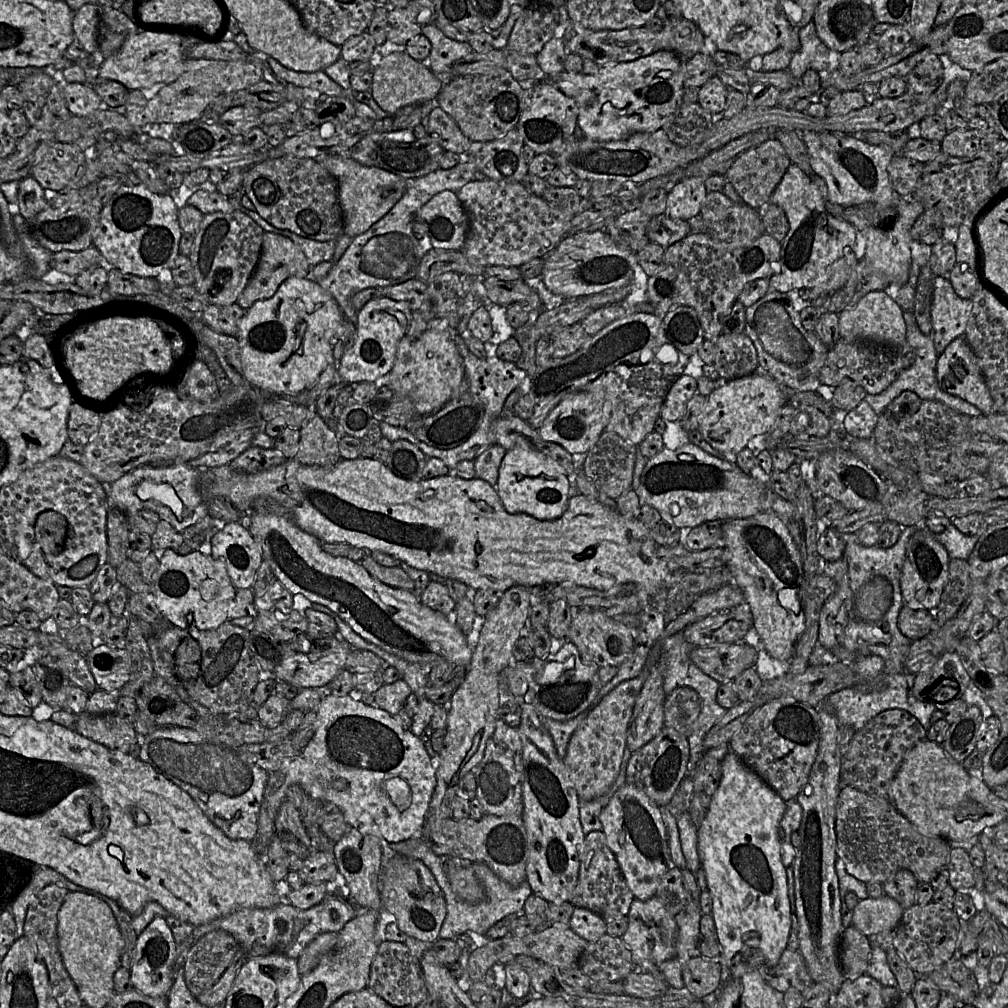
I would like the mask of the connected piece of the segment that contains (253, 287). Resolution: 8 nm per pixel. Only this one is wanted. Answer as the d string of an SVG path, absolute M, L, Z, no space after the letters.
M264 230L261 235L257 264L237 303L242 309L248 310L255 302L271 298L279 286L293 276L309 279L312 268L308 255L296 240L281 232Z

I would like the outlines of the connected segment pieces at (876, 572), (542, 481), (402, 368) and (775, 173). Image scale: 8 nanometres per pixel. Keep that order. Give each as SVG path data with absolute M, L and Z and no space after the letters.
M925 521L903 527L897 542L889 548L882 548L879 545L866 547L860 544L856 533L843 534L846 547L842 557L834 562L827 561L825 565L824 574L836 582L836 589L820 610L818 643L830 651L842 663L852 663L857 658L871 655L880 656L884 660L884 669L879 680L879 686L872 687L867 686L867 684L856 685L832 693L824 701L824 707L827 707L833 712L840 725L849 725L855 731L861 730L868 721L879 713L889 709L902 709L909 712L926 730L932 725L930 718L936 710L935 704L933 702L919 700L913 696L912 688L915 675L909 673L905 667L905 660L912 640L902 634L898 627L898 616L901 608L904 606L900 586L902 566L909 539L920 528L926 528Z
M516 447L508 450L499 467L496 491L505 510L524 513L538 520L554 520L566 510L575 483L566 476L560 466L548 456Z
M430 325L418 339L413 340L404 336L400 340L394 366L385 380L391 389L412 401L419 415L428 415L441 409L452 398L459 397L459 386L464 377L464 362L451 331L448 328L444 328L443 325Z
M771 138L742 154L728 169L725 178L732 184L744 204L758 209L769 203L772 193L790 164L791 161L782 144L777 139Z

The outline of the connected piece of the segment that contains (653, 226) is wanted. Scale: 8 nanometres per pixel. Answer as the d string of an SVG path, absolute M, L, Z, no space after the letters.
M666 214L652 217L646 230L650 242L664 249L686 237L690 232L688 221L672 219Z

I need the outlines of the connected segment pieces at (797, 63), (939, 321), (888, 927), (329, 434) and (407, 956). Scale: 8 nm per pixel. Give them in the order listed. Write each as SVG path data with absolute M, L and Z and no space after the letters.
M813 21L799 30L799 37L800 49L793 53L788 67L796 81L800 81L807 70L827 70L830 51L818 37Z
M935 277L930 336L938 356L950 342L964 336L971 309L971 299L960 298L948 278Z
M883 894L879 898L860 900L853 909L853 925L867 937L894 931L904 913L895 899Z
M318 414L307 420L299 429L298 451L293 459L309 466L332 466L342 457L339 450L340 436Z
M394 941L379 944L367 987L394 1007L416 1007L428 995L420 960L405 944Z

